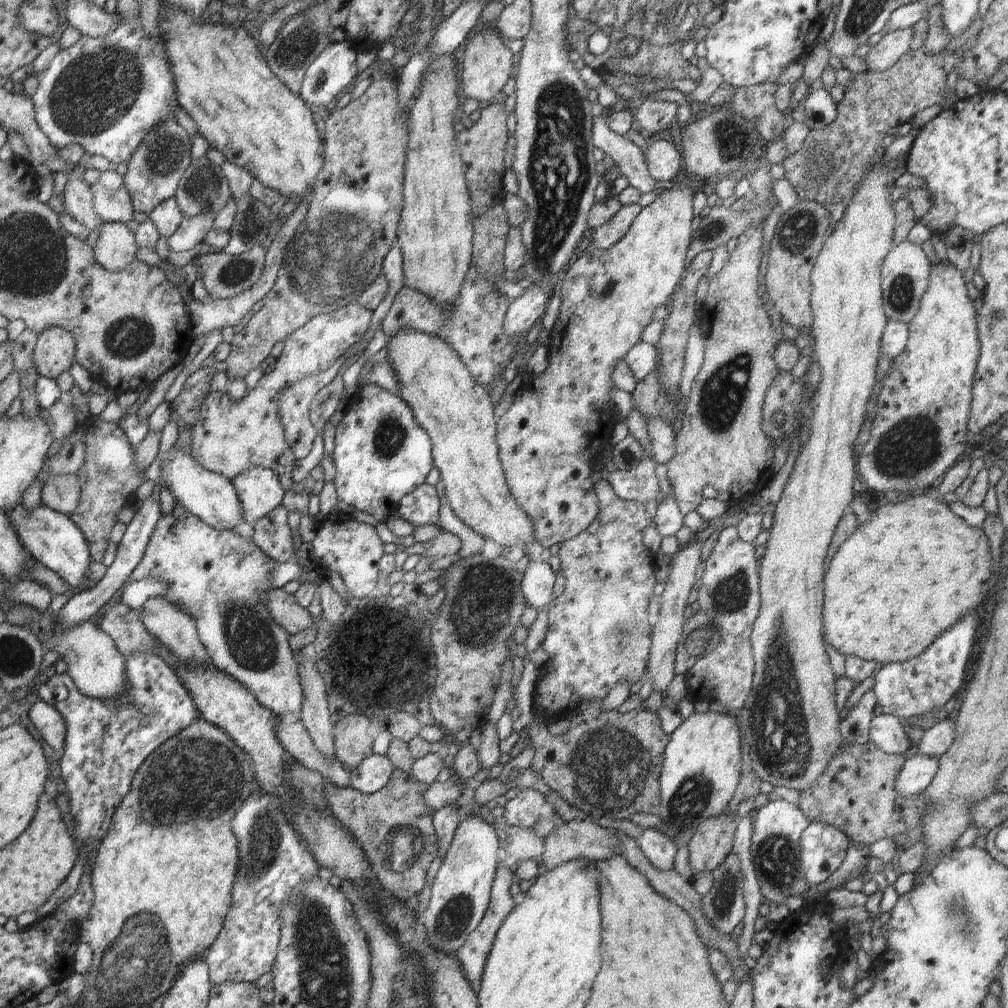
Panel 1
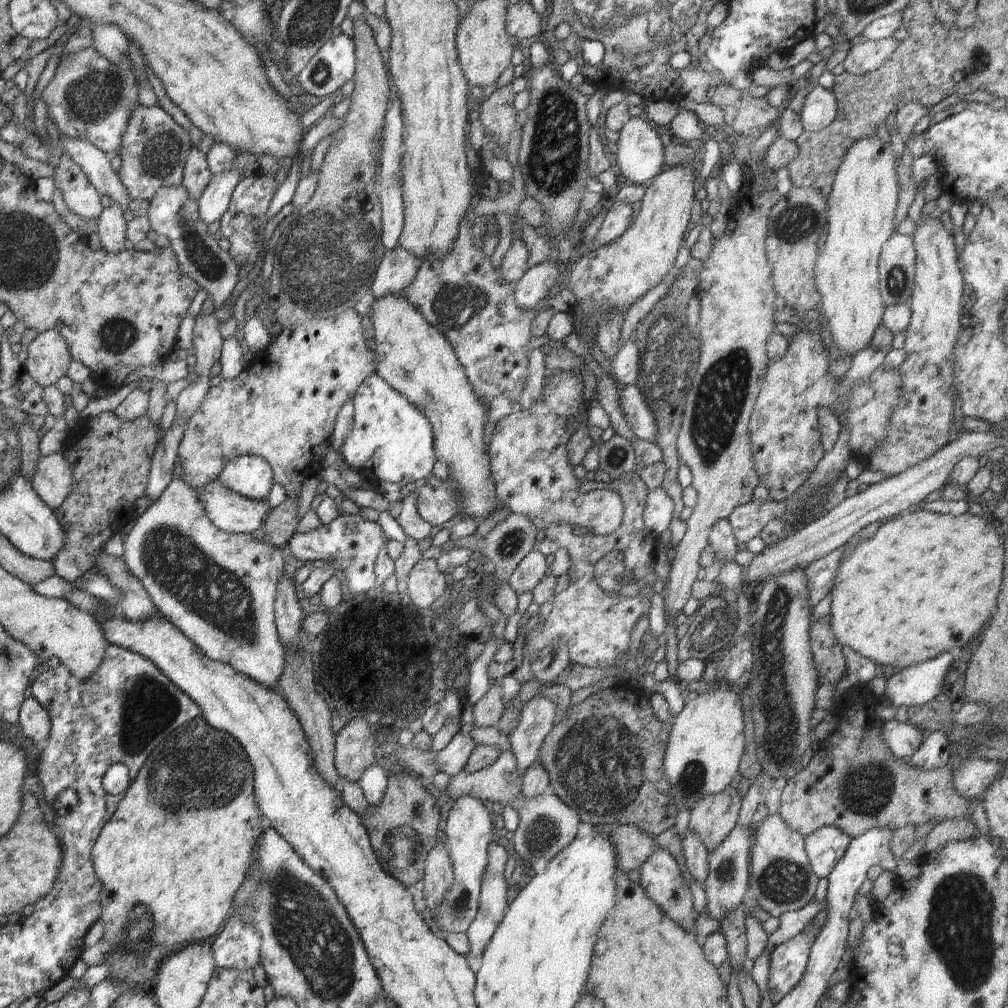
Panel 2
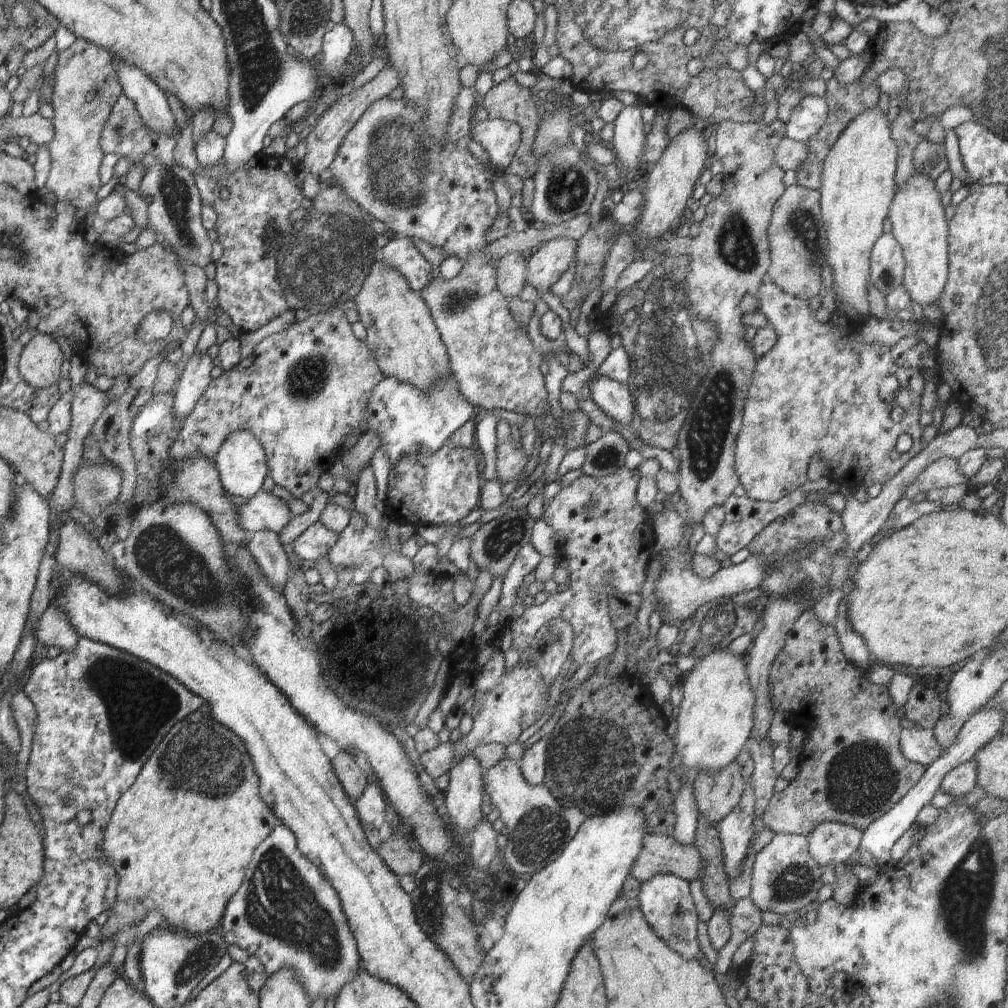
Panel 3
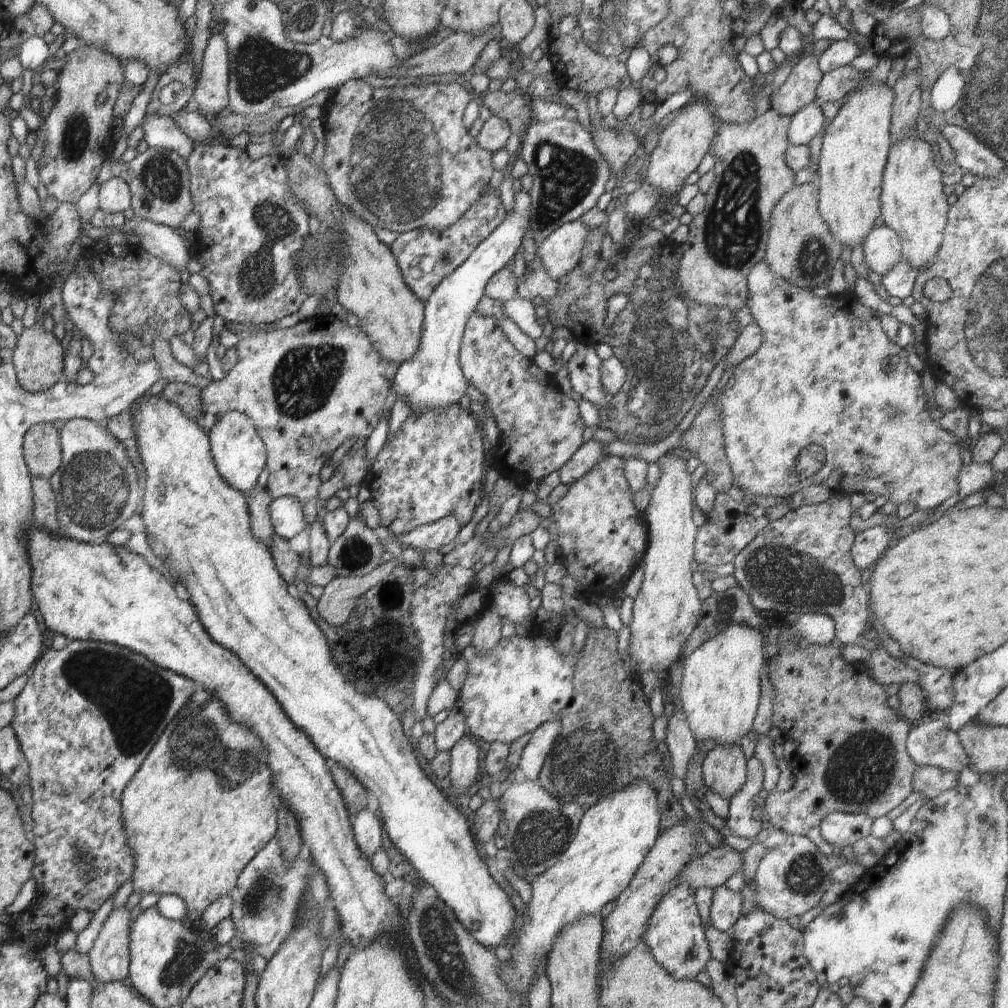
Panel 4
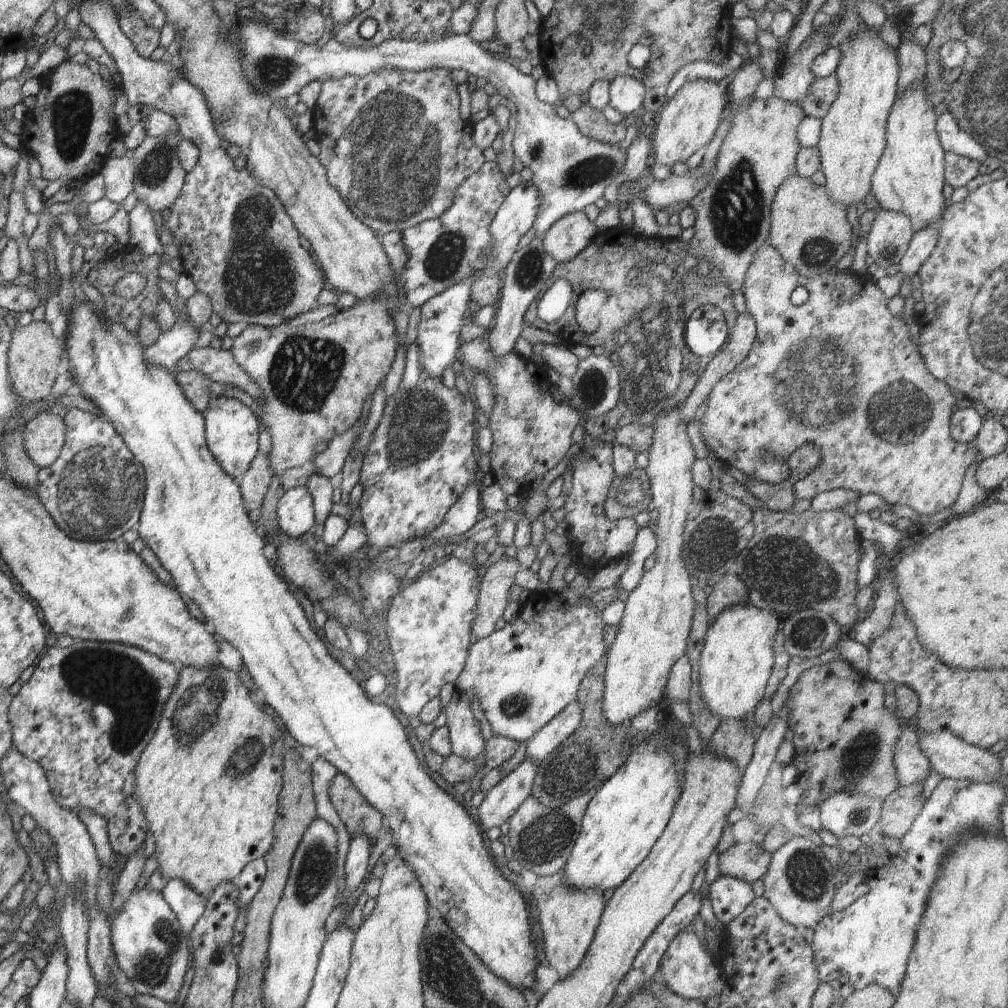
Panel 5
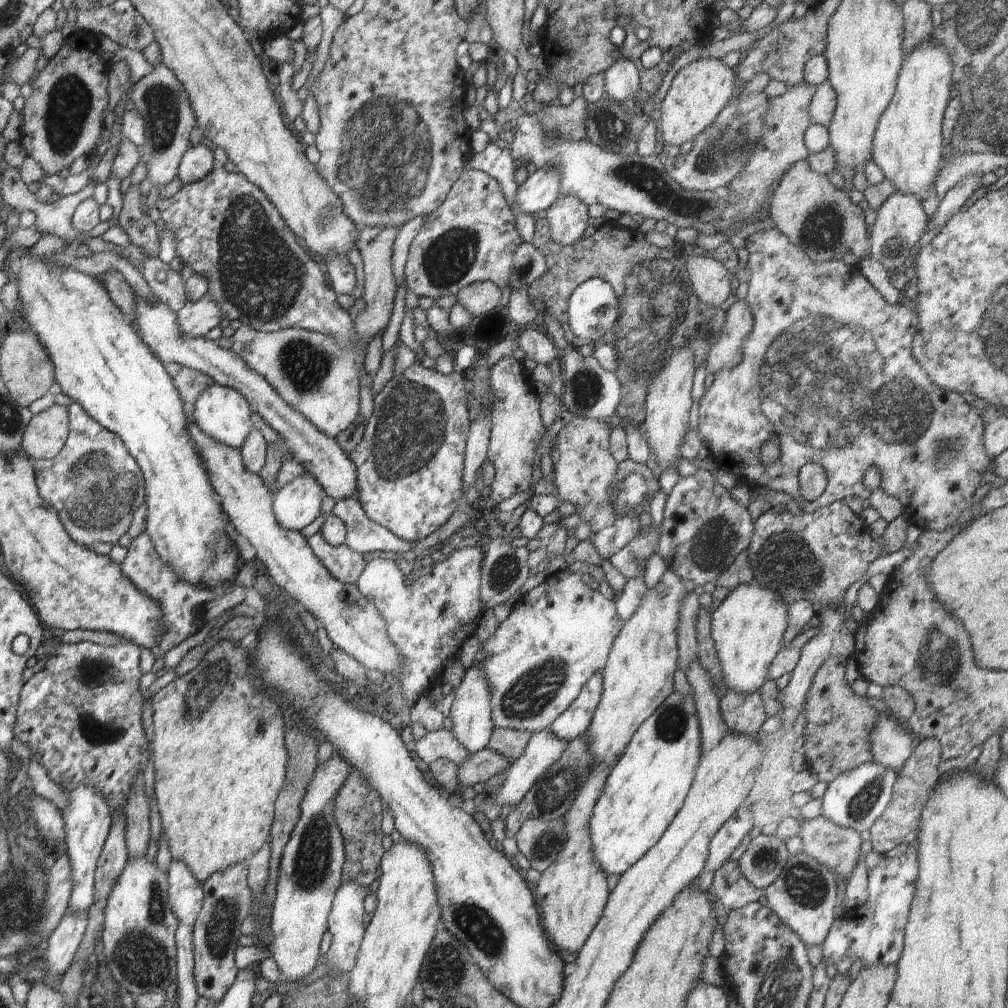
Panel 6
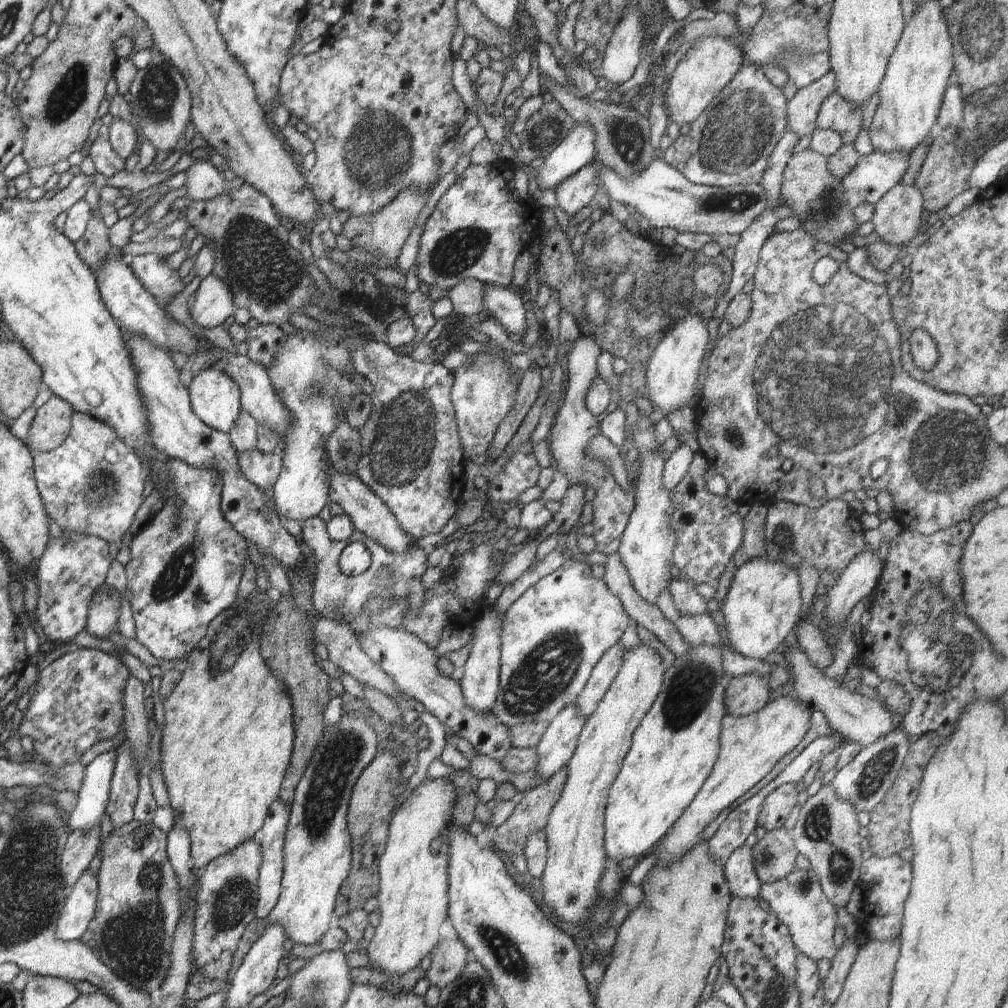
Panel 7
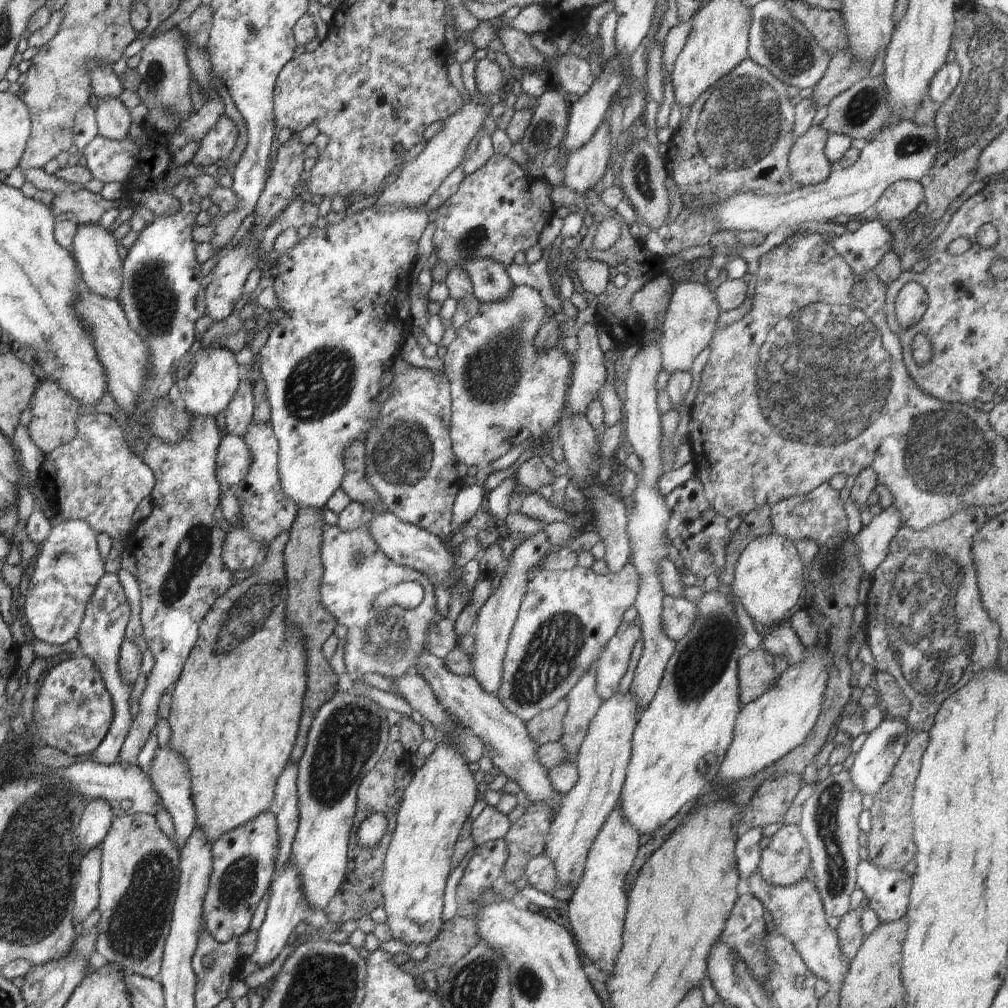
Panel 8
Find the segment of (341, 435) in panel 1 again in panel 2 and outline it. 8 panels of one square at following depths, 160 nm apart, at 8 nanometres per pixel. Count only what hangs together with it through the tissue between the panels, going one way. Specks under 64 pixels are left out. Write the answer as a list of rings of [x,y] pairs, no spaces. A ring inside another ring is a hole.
[[[376,373],[370,375],[358,387],[353,396],[354,422],[342,446],[342,458],[352,469],[362,473],[371,481],[392,482],[403,487],[412,481],[433,475],[432,468],[437,461],[435,436],[431,422],[403,394],[392,388]],[[342,514],[330,524],[321,525],[306,533],[294,534],[287,545],[309,564],[338,563],[344,570],[341,576],[346,578],[352,594],[363,595],[377,585],[374,563],[380,547],[386,541],[388,538],[380,525],[368,522],[357,515]]]

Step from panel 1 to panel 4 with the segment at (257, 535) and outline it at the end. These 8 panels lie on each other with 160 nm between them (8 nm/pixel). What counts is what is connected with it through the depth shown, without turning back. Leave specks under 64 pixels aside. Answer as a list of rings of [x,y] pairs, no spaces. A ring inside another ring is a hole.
[[[332,314],[324,316],[314,317],[303,322],[297,323],[293,327],[285,327],[283,329],[274,329],[274,331],[258,331],[252,333],[249,337],[241,338],[238,344],[234,347],[238,354],[235,365],[227,372],[227,375],[219,382],[210,382],[210,384],[201,391],[202,408],[200,414],[194,419],[200,428],[203,428],[208,434],[212,426],[216,424],[217,420],[220,420],[224,413],[230,411],[240,411],[247,414],[254,422],[259,437],[263,440],[267,448],[267,468],[268,468],[268,480],[267,490],[271,494],[273,499],[283,496],[295,496],[301,505],[310,504],[312,506],[316,504],[316,496],[318,496],[318,488],[320,488],[320,469],[326,460],[332,457],[334,451],[340,444],[349,438],[358,436],[360,438],[368,438],[379,420],[382,418],[382,408],[384,408],[384,402],[388,398],[388,392],[393,386],[393,378],[395,377],[398,363],[387,361],[383,359],[379,352],[375,349],[373,342],[368,338],[368,335],[357,326],[349,326],[347,321],[339,320]]]

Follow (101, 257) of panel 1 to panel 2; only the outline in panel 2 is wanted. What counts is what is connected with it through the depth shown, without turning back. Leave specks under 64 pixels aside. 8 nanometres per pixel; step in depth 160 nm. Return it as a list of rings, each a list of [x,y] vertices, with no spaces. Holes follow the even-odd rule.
[[[113,204],[104,207],[98,218],[98,231],[102,249],[109,253],[117,253],[130,247],[125,230],[127,227],[123,215],[123,207]]]

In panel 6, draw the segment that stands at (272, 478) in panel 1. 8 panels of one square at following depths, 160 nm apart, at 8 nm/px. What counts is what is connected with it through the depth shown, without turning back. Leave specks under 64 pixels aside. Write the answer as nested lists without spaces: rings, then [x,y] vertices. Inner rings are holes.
[[[213,382],[200,393],[191,409],[193,421],[202,432],[241,452],[242,443],[246,440],[250,427],[254,426],[250,421],[252,411],[248,401],[236,389]]]

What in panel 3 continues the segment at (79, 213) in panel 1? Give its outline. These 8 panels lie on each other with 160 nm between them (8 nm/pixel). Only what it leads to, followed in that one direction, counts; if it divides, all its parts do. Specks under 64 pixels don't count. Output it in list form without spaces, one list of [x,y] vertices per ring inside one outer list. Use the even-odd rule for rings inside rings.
[[[77,38],[67,50],[59,52],[55,72],[56,84],[51,100],[54,136],[46,144],[51,156],[46,187],[58,200],[89,213],[96,210],[99,203],[96,194],[102,184],[99,170],[104,154],[100,148],[100,135],[113,104],[123,94],[123,88],[113,56],[83,38]]]

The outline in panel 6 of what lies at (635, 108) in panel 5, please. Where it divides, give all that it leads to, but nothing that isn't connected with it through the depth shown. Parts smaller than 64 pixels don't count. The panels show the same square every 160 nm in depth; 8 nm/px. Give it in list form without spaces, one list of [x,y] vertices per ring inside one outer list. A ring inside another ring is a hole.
[[[618,57],[608,70],[603,72],[605,90],[611,100],[624,106],[626,98],[633,97],[640,88],[641,77],[636,65],[630,59]]]

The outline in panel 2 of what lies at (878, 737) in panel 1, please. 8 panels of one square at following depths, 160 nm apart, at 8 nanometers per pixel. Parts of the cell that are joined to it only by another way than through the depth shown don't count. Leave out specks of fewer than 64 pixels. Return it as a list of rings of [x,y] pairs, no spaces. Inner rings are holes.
[[[893,720],[884,722],[883,737],[898,758],[908,761],[922,746],[925,734],[909,722]]]

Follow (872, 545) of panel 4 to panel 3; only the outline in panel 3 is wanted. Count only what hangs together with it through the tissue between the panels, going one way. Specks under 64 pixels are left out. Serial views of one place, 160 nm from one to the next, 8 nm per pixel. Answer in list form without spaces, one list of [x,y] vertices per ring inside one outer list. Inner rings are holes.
[[[902,497],[892,509],[890,516],[882,523],[877,535],[869,542],[874,545],[880,539],[914,524],[921,516],[940,511],[943,506],[928,500],[916,503],[908,497]]]

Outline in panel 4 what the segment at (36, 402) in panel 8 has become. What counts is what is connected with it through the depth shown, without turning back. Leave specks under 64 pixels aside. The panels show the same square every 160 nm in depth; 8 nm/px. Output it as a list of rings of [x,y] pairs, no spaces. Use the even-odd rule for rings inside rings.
[[[38,423],[23,438],[23,457],[32,475],[48,479],[62,464],[59,432],[52,423]]]

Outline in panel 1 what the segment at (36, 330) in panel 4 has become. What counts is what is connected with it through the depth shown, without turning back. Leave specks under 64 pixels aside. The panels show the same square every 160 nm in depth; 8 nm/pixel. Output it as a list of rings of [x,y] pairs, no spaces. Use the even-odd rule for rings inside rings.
[[[58,326],[47,327],[39,333],[34,348],[34,364],[38,375],[56,380],[75,362],[76,344],[72,334]]]

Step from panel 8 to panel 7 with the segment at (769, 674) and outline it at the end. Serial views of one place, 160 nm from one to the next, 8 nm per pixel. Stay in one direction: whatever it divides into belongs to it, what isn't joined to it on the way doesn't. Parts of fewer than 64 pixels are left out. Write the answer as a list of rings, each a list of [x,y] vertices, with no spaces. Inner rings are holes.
[[[748,673],[730,678],[725,688],[727,714],[741,717],[755,713],[770,698],[769,676]]]

